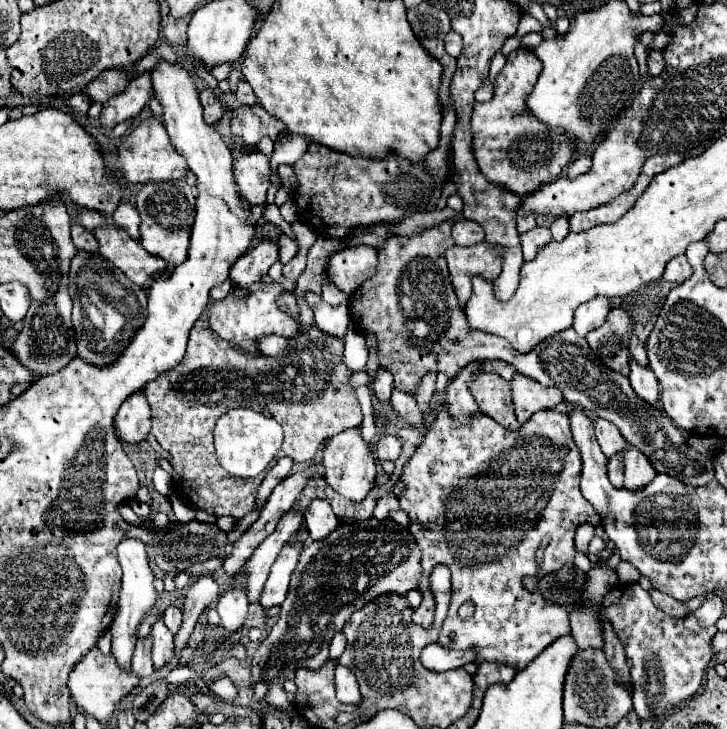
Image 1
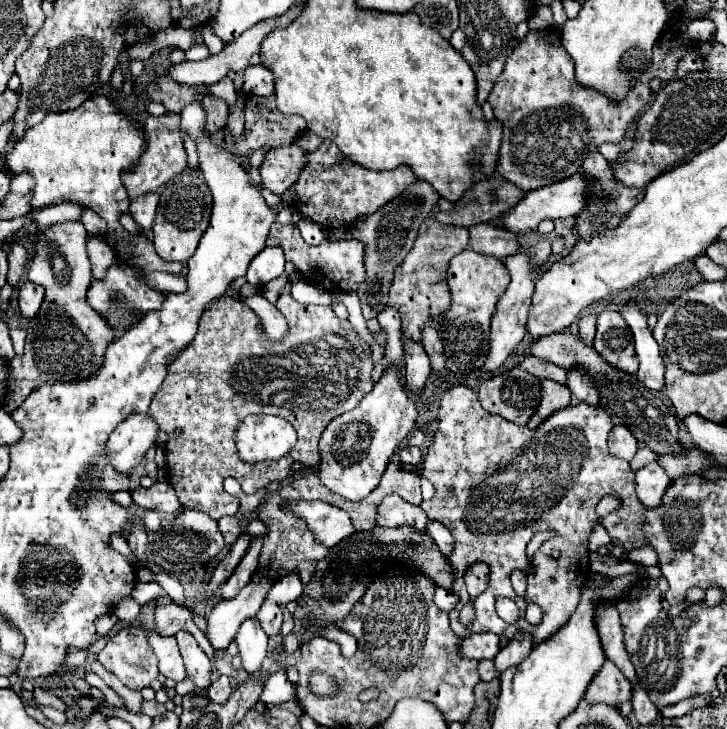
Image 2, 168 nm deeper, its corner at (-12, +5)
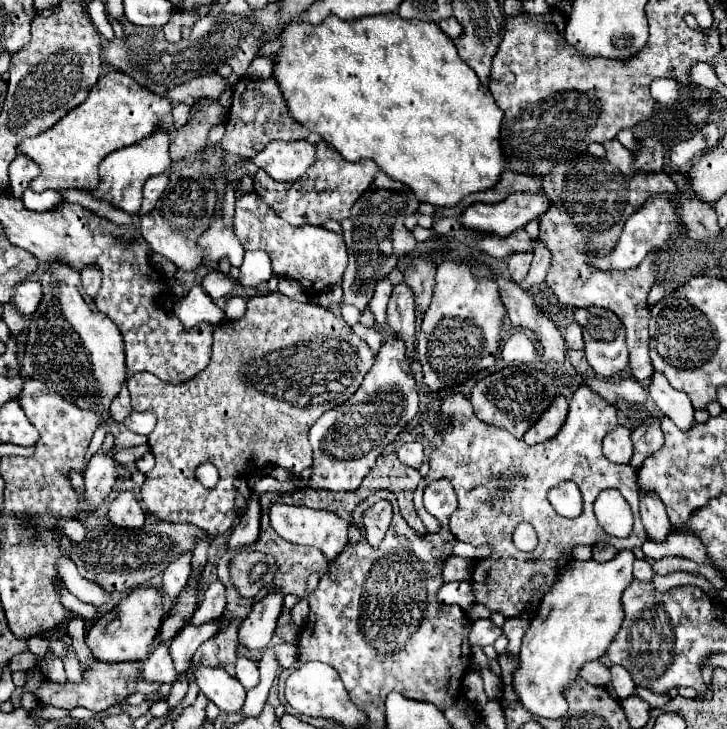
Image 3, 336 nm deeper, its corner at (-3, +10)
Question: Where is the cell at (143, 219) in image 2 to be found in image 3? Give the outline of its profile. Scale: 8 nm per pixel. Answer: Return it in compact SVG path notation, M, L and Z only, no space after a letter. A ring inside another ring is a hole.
M159 174L159 176L151 176L145 186L143 186L143 204L139 210L139 216L145 216L147 212L151 212L151 208L155 208L155 202L159 200L159 196L163 194L165 186L169 182L167 174Z

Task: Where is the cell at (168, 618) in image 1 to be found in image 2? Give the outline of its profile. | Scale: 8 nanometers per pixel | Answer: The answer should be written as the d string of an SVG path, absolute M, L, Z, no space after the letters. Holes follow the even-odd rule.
M180 631L176 635L178 639L178 647L186 665L186 679L176 683L176 693L178 695L188 695L194 691L204 691L212 685L210 675L212 675L212 667L210 667L210 659L208 655L198 647L198 643L194 641L194 637L186 631Z

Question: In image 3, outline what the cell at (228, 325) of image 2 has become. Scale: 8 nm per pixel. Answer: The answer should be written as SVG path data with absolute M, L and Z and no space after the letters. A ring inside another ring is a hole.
M281 292L249 296L247 310L239 320L225 320L213 326L211 362L195 378L167 384L153 374L137 372L129 378L133 410L153 410L157 426L149 434L149 448L155 454L155 468L141 486L141 500L149 514L165 522L189 522L211 536L225 534L237 520L235 480L243 474L257 474L267 466L279 466L299 476L311 466L311 446L307 432L327 410L347 402L361 386L365 372L373 366L373 354L365 340L333 310L311 302L293 302ZM211 462L219 470L219 484L205 488L195 478L195 468Z

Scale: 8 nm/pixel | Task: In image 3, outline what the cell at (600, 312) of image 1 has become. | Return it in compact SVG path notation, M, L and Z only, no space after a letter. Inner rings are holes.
M571 322L565 328L565 342L567 342L567 348L583 350L583 334L581 334L581 328L577 322Z

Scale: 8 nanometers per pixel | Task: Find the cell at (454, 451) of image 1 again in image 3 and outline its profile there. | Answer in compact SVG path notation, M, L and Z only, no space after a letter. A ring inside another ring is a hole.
M581 384L573 392L569 412L561 430L553 438L535 446L527 446L523 440L517 440L511 432L503 428L481 422L463 392L439 394L439 412L447 420L447 428L443 434L443 442L429 456L429 474L421 478L415 490L415 504L421 504L423 488L431 480L451 480L459 498L459 506L449 518L449 532L461 542L471 542L473 546L489 546L493 550L491 556L475 560L475 568L483 570L483 578L479 576L471 580L471 590L477 604L487 606L491 612L501 612L505 618L517 618L527 612L529 602L535 598L537 614L543 592L559 580L559 570L571 560L573 546L593 546L599 542L609 542L617 550L633 550L647 540L645 528L639 518L641 492L637 486L637 472L631 472L631 466L627 464L613 464L601 452L603 436L619 424L617 408L601 400L587 386ZM563 480L573 480L581 488L583 514L579 518L567 520L559 516L547 500L549 490ZM605 488L621 490L633 510L635 526L627 538L615 538L605 534L593 514L593 502L597 494ZM521 522L529 522L531 526L535 526L539 544L533 552L517 550L511 540L513 530ZM535 572L543 572L549 580L543 592L533 592L529 588L529 578Z

